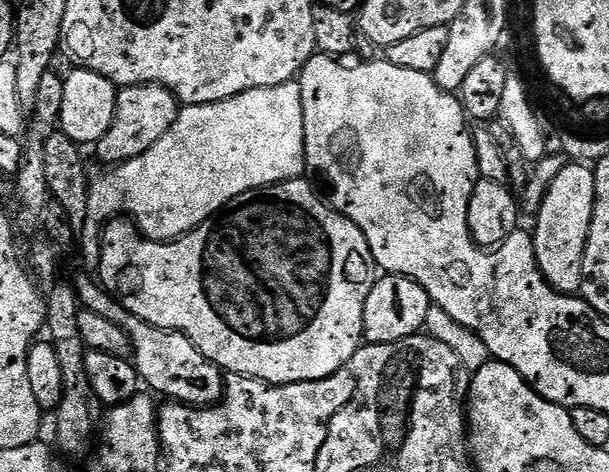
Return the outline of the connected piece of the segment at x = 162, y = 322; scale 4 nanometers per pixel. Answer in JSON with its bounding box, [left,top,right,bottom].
[100,178,379,384]

